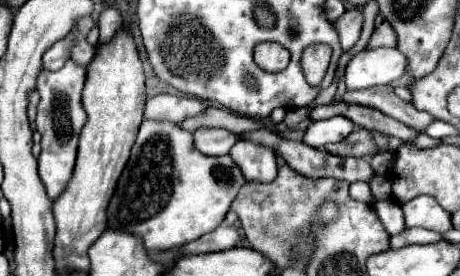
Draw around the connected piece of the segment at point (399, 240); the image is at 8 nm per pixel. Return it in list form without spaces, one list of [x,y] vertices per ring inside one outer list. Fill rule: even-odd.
[[[405,229],[403,233],[391,237],[391,247],[403,247],[403,245],[413,245],[413,243],[431,243],[431,241],[439,241],[443,239],[441,233],[433,233],[427,229]]]

